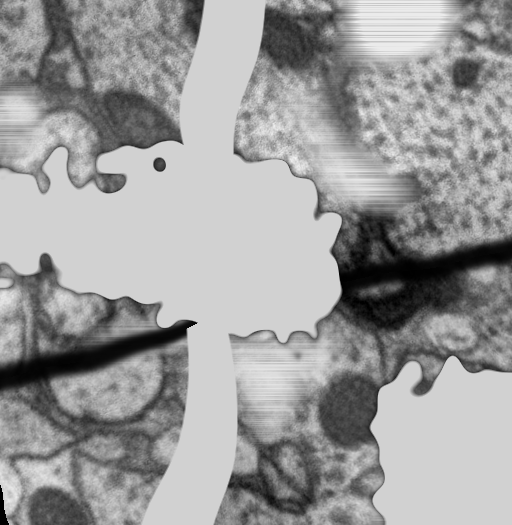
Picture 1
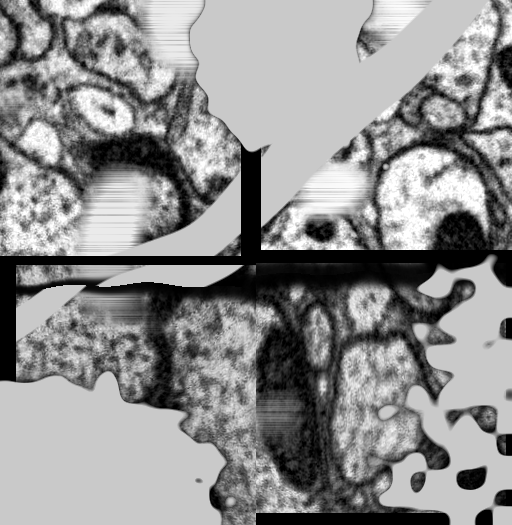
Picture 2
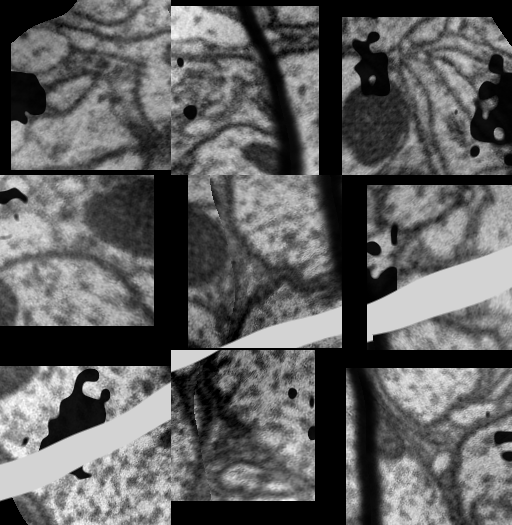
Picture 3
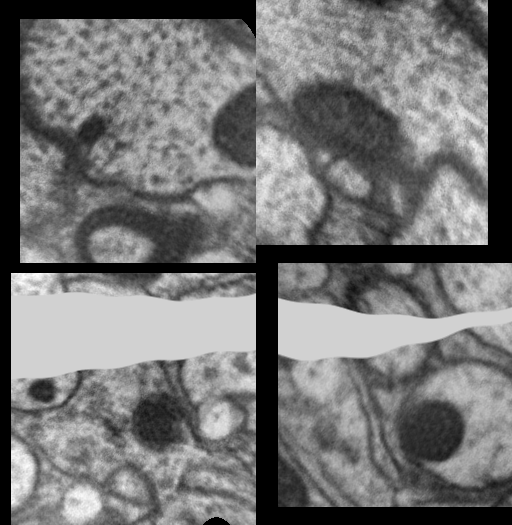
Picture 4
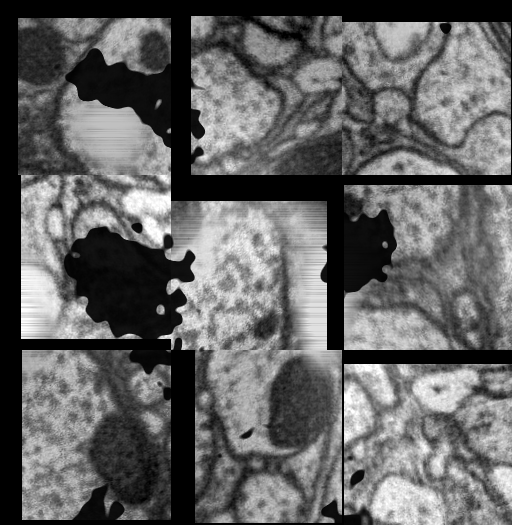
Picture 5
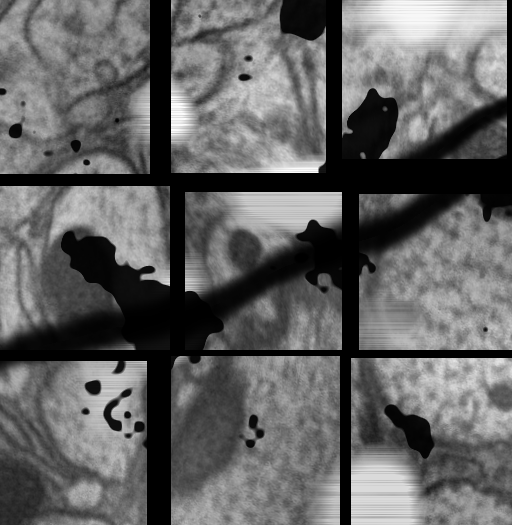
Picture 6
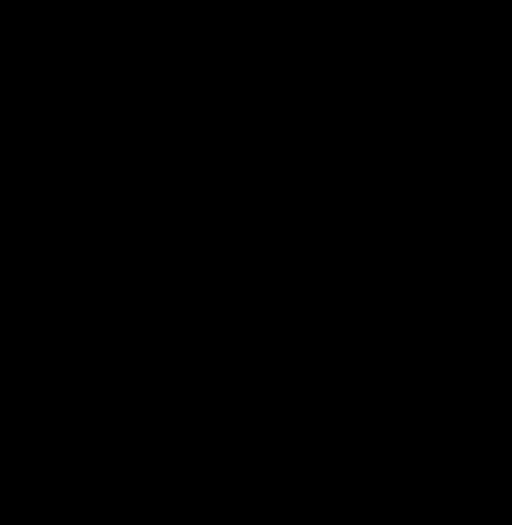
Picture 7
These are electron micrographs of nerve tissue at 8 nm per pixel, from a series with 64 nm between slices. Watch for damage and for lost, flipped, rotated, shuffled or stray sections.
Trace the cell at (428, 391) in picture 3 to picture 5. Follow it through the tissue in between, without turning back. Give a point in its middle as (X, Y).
(219, 105)

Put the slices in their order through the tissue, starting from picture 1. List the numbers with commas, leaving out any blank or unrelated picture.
1, 4, 2, 6, 3, 5

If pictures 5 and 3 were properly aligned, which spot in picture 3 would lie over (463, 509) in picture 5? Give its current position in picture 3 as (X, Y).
(66, 201)

